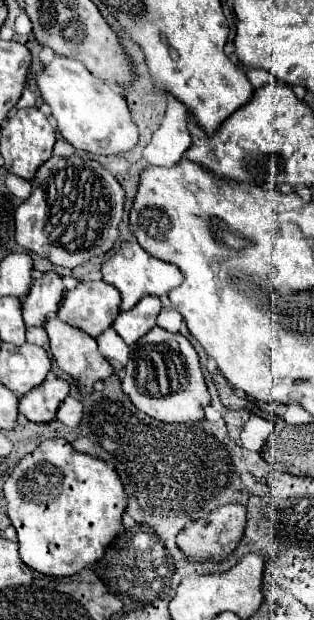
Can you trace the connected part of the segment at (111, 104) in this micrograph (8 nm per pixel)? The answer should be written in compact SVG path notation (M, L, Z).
M55 56L55 60L39 74L37 84L43 100L51 106L57 130L77 150L99 156L117 156L137 146L139 132L129 114L123 90L95 78L81 62Z

